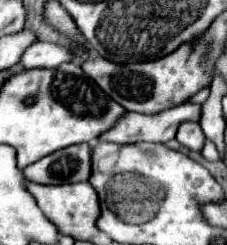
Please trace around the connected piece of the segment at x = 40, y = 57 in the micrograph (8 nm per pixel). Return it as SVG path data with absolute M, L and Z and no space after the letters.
M33 42L23 52L19 64L23 68L57 68L59 64L69 60L71 60L71 48L49 42Z

